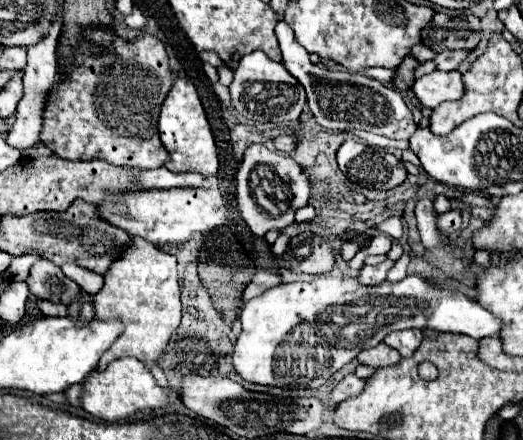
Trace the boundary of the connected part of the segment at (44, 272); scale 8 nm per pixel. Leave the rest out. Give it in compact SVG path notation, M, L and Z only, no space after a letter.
M39 260L31 268L27 286L33 296L63 306L73 304L73 300L81 296L81 288L73 280L69 280L59 266L49 260Z

